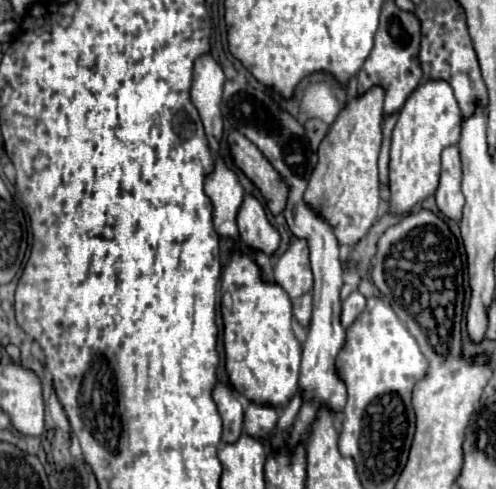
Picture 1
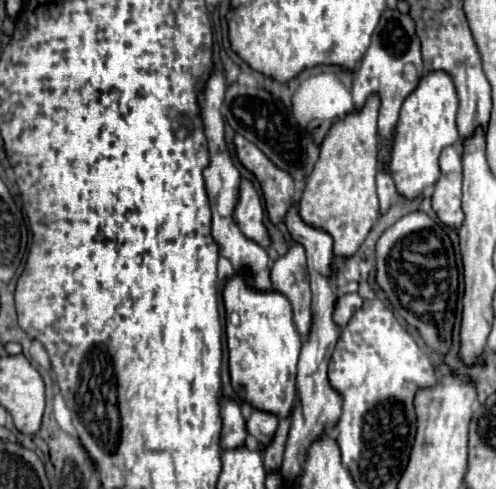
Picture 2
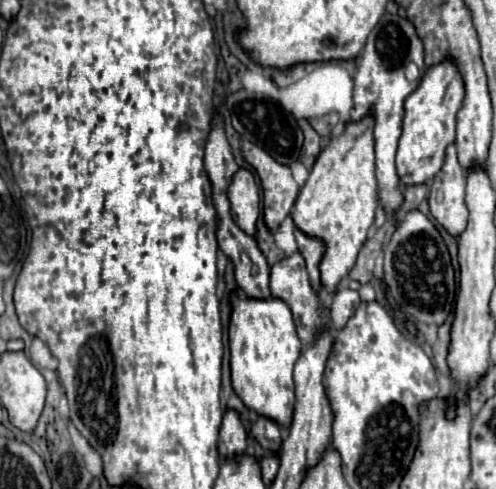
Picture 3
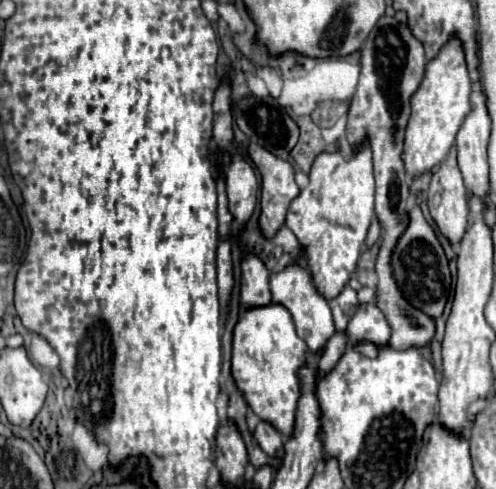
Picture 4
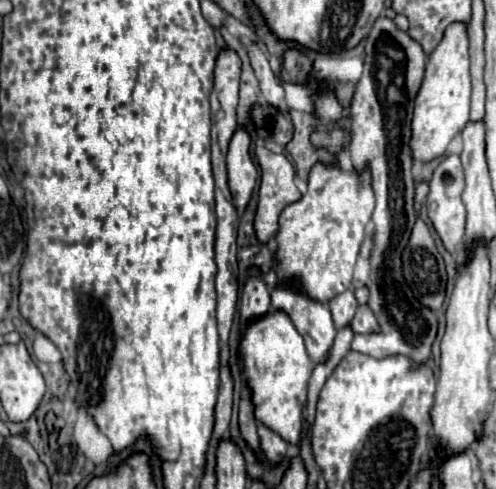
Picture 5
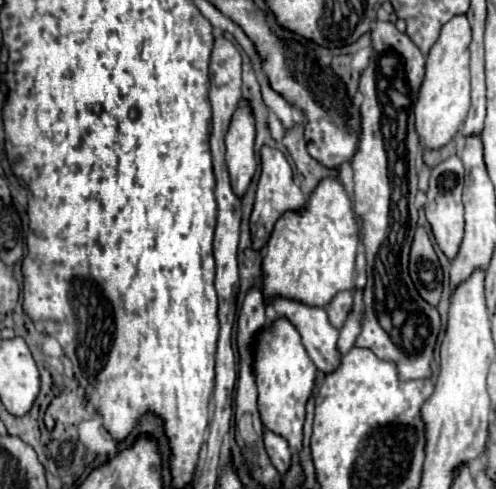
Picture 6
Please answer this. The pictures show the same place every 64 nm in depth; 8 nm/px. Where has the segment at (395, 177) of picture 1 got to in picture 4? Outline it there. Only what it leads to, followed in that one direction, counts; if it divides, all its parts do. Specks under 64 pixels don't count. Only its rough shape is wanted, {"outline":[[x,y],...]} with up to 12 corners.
{"outline":[[462,44],[426,64],[410,100],[404,168],[442,164],[470,110]]}

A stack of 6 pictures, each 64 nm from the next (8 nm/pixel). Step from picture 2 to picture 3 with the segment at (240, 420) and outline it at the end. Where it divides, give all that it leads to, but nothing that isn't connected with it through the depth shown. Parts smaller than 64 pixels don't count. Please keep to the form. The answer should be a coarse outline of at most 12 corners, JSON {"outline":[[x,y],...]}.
{"outline":[[232,408],[224,412],[218,452],[246,452],[246,428]]}

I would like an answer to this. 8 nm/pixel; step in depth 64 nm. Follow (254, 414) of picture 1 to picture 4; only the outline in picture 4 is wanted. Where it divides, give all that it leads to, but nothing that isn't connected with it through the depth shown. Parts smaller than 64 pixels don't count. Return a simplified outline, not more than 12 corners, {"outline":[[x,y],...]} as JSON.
{"outline":[[258,422],[254,438],[268,456],[284,456],[282,436],[272,424]]}

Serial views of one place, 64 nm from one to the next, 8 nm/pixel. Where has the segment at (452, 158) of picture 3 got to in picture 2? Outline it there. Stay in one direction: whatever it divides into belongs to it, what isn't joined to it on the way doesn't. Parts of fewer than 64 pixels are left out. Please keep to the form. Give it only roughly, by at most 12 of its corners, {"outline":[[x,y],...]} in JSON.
{"outline":[[456,146],[440,156],[442,176],[432,208],[452,228],[460,228],[462,162]]}

